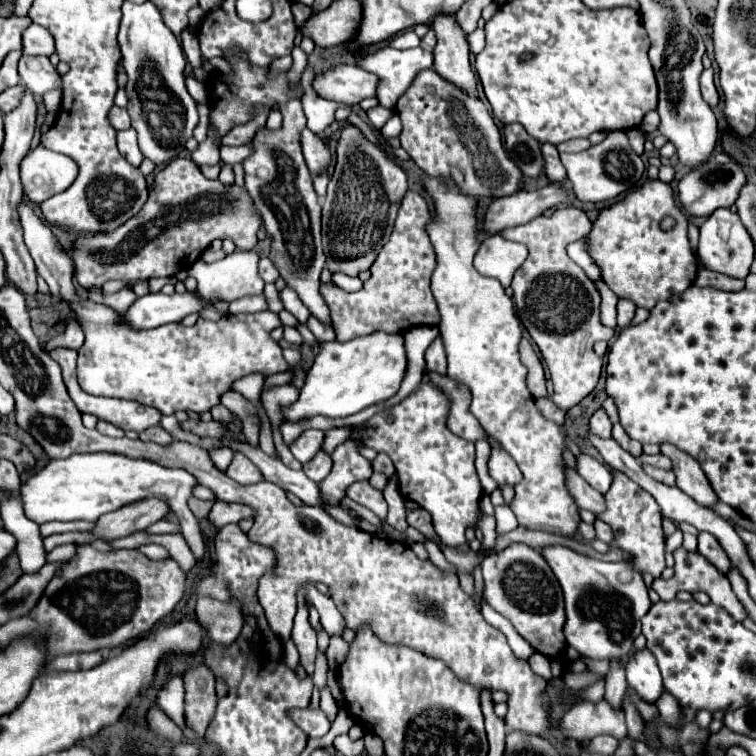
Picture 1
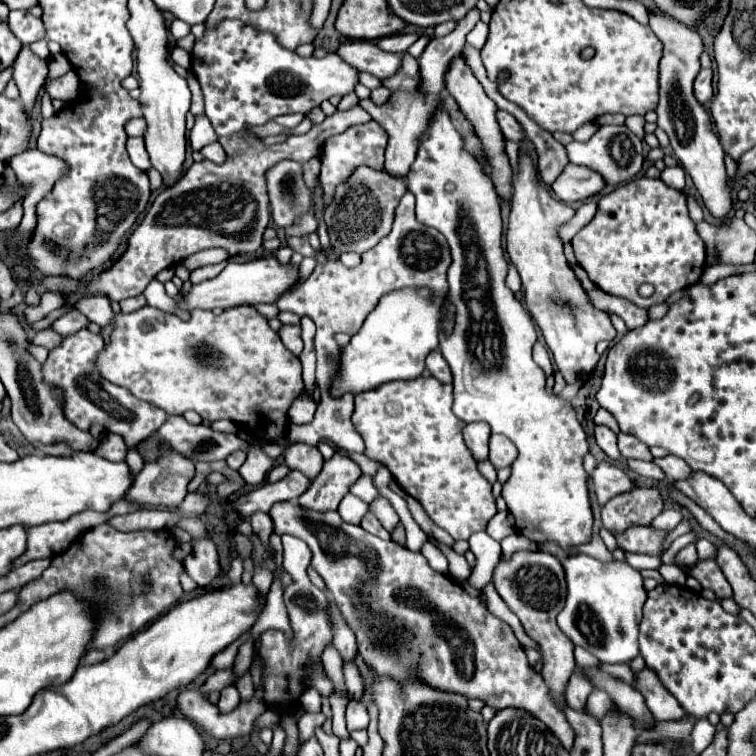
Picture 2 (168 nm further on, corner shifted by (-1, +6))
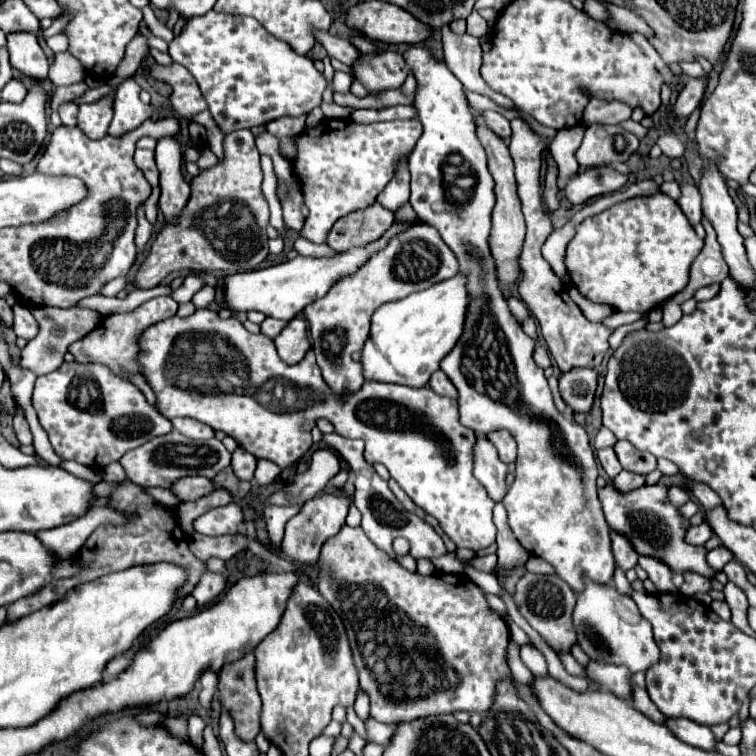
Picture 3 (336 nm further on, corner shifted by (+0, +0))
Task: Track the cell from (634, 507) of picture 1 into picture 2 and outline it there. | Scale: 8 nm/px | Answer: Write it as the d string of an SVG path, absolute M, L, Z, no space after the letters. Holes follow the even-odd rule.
M661 564L659 572L663 574L663 578L665 578L667 582L671 582L671 584L679 584L679 586L685 586L687 576L681 572L681 568L677 568L677 566L663 566L663 564Z

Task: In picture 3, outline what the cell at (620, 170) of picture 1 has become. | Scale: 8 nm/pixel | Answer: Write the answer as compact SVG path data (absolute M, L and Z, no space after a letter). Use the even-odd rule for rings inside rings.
M590 124L584 132L582 146L576 152L580 166L610 166L614 162L626 162L638 150L638 138L624 130L622 126L606 126L606 124Z

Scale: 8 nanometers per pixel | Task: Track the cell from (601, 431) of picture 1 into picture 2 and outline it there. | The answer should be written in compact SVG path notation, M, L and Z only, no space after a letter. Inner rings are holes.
M595 426L595 440L599 444L599 448L611 458L611 460L619 460L619 448L617 448L617 434L609 428L609 426Z

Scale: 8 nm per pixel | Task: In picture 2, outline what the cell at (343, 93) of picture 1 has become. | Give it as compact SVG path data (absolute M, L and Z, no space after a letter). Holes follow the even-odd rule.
M225 20L205 30L201 40L195 40L191 70L201 84L205 114L217 136L231 136L247 126L263 126L281 114L305 114L335 94L355 92L359 84L359 70L351 68L339 54L301 58L287 48L279 48L269 32L255 32L239 20Z

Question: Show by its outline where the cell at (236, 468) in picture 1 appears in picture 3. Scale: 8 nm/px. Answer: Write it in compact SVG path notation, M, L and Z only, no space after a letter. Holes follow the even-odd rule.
M258 460L258 468L254 472L254 484L258 486L264 486L264 484L270 484L274 482L274 478L282 472L282 468L270 460Z

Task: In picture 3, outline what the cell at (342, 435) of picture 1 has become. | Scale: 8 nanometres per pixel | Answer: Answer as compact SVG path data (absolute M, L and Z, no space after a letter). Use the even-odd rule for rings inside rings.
M318 448L308 462L308 470L298 474L296 480L290 486L286 486L286 490L294 494L302 504L314 498L314 494L318 494L320 490L324 490L328 480L336 476L338 470L340 470L338 456L330 448Z

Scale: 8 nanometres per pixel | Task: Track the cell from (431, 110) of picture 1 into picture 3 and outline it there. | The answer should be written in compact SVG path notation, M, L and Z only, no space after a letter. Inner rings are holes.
M378 50L378 54L362 54L352 64L354 80L362 82L368 92L400 88L408 76L408 66L402 54L392 50Z

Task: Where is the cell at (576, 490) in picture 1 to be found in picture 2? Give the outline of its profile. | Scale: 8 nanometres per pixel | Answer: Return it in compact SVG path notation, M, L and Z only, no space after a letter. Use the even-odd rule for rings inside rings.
M637 488L619 496L613 496L601 508L603 526L611 532L629 528L631 524L649 526L649 522L661 512L663 496L655 488Z

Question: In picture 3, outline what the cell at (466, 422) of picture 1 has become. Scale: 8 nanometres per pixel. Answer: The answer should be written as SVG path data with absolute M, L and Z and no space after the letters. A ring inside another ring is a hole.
M478 436L478 442L474 446L474 476L494 502L502 502L508 492L506 474L508 466L500 460L492 442L484 436Z

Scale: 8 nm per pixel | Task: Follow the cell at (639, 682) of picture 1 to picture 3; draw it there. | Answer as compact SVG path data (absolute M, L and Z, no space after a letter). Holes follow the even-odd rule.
M670 718L666 726L674 732L674 736L678 736L682 742L686 742L690 746L696 746L696 748L706 750L706 752L714 752L716 750L718 740L714 738L714 734L712 734L712 730L708 726L690 722L686 718L678 718L678 720Z

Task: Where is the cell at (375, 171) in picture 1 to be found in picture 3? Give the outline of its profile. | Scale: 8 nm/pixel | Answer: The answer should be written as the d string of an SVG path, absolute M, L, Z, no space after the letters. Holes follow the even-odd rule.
M374 202L366 210L340 218L328 232L326 244L336 252L348 250L352 246L366 246L378 240L392 226L392 222L394 214Z

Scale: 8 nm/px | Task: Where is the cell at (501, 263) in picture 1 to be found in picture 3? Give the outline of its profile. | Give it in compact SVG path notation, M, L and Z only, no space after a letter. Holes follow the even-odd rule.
M516 296L514 298L508 298L508 306L510 306L510 312L512 312L512 316L516 318L518 324L522 324L530 316L526 304L520 298L516 298Z

